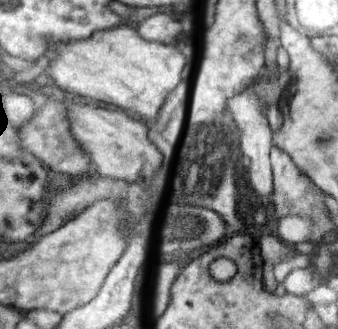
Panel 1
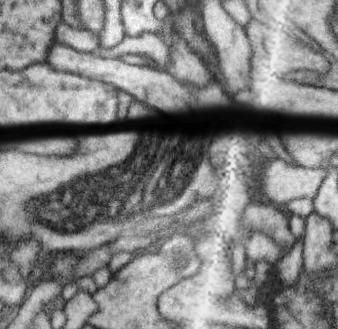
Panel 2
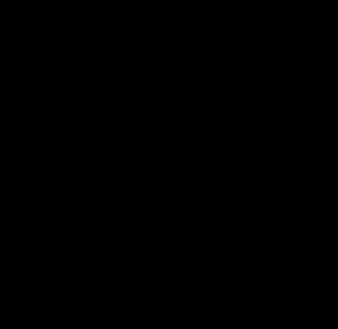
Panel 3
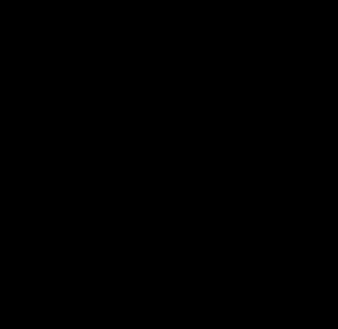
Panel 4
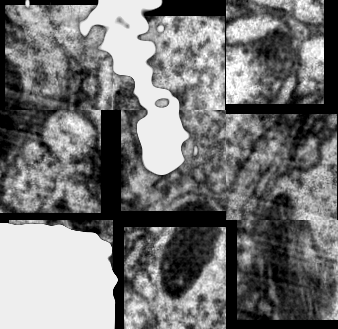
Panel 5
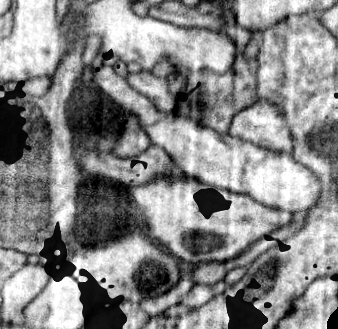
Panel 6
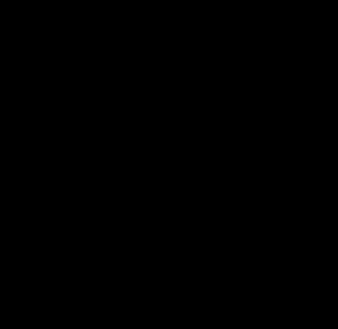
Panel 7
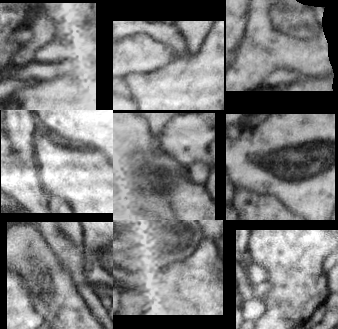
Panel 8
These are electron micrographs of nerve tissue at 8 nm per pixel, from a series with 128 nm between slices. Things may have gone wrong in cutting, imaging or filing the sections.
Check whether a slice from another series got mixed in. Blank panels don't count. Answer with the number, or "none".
5

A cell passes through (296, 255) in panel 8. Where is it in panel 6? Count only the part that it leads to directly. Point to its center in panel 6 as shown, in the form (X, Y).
(302, 69)

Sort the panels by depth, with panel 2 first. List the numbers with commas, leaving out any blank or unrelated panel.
2, 1, 8, 6

